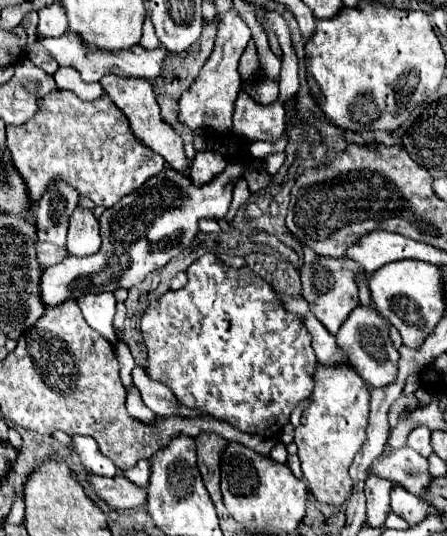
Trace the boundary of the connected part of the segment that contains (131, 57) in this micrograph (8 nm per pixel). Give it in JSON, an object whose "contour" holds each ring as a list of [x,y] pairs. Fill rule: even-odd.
{"contour":[[[65,32],[59,38],[39,38],[39,42],[53,54],[53,58],[59,62],[59,66],[73,66],[75,70],[79,70],[79,74],[85,82],[99,82],[107,74],[155,80],[155,78],[159,78],[159,72],[163,72],[163,66],[165,66],[163,48],[145,50],[143,46],[133,46],[131,50],[125,50],[125,52],[101,52],[101,50],[91,50],[91,48],[83,46],[81,40],[71,32]]]}

